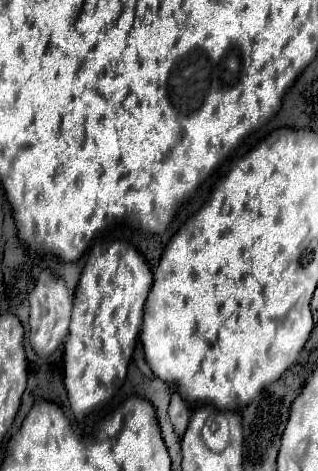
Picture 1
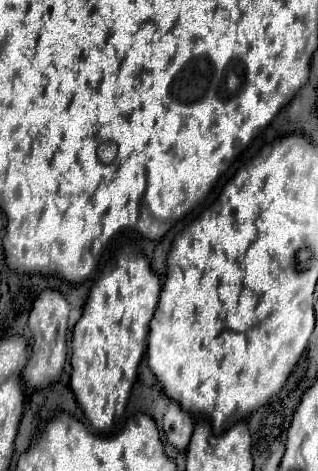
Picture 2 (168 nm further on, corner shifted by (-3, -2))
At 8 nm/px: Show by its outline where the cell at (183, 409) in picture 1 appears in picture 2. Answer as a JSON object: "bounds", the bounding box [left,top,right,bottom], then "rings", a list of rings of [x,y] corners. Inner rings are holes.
{"bounds":[164,403,194,451],"rings":[[[170,403],[168,411],[164,413],[164,435],[170,445],[174,445],[178,451],[186,451],[190,437],[192,437],[194,421],[190,413],[182,411],[178,403]]]}

